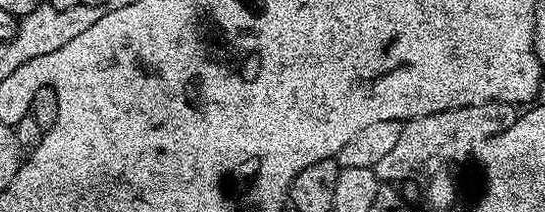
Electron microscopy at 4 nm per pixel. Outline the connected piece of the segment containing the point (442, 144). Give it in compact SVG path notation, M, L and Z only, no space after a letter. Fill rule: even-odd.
M486 102L465 108L453 108L445 112L437 112L433 116L412 118L403 123L401 137L396 146L387 153L387 158L376 164L374 171L383 184L400 184L418 166L426 162L435 162L438 158L463 158L467 153L483 145L485 140L505 132L505 128L513 128L519 119L520 111L514 102Z

